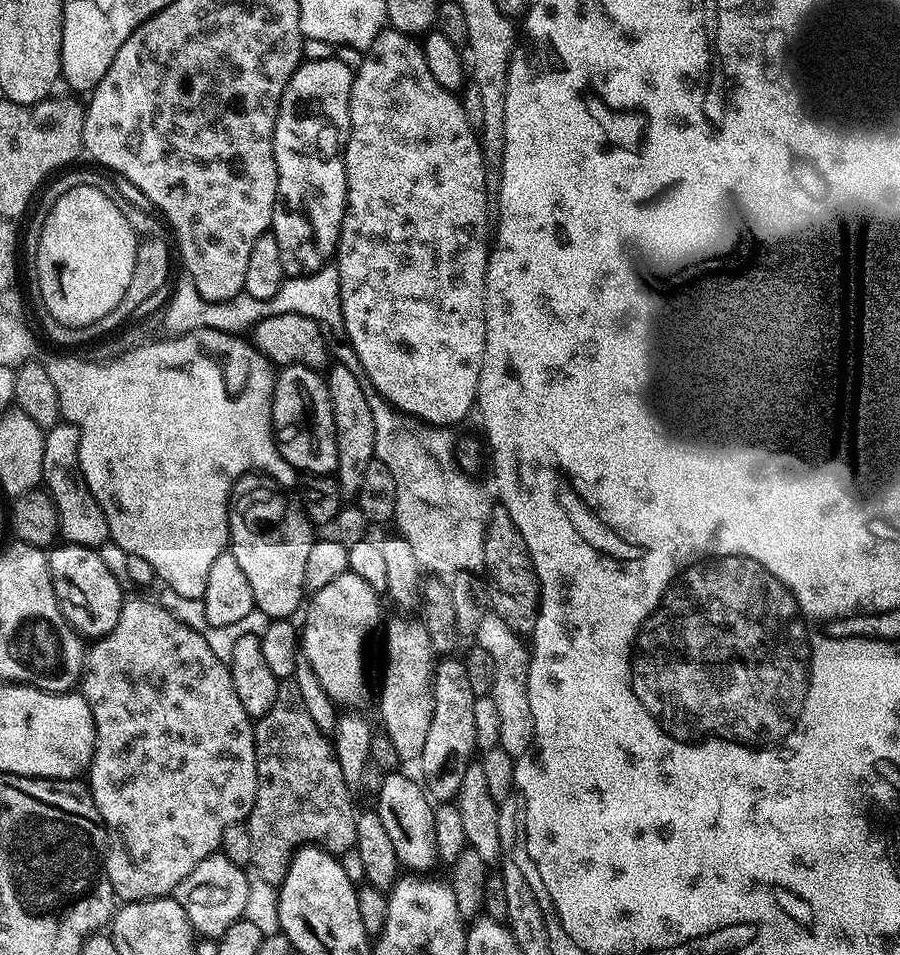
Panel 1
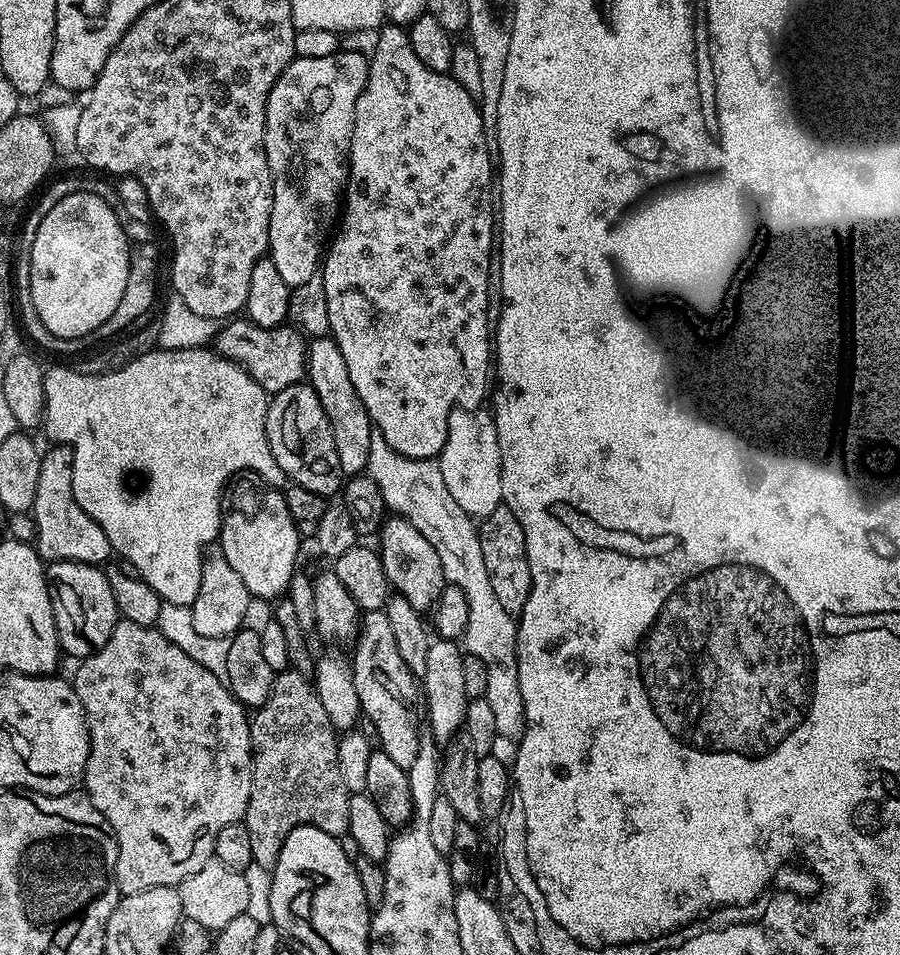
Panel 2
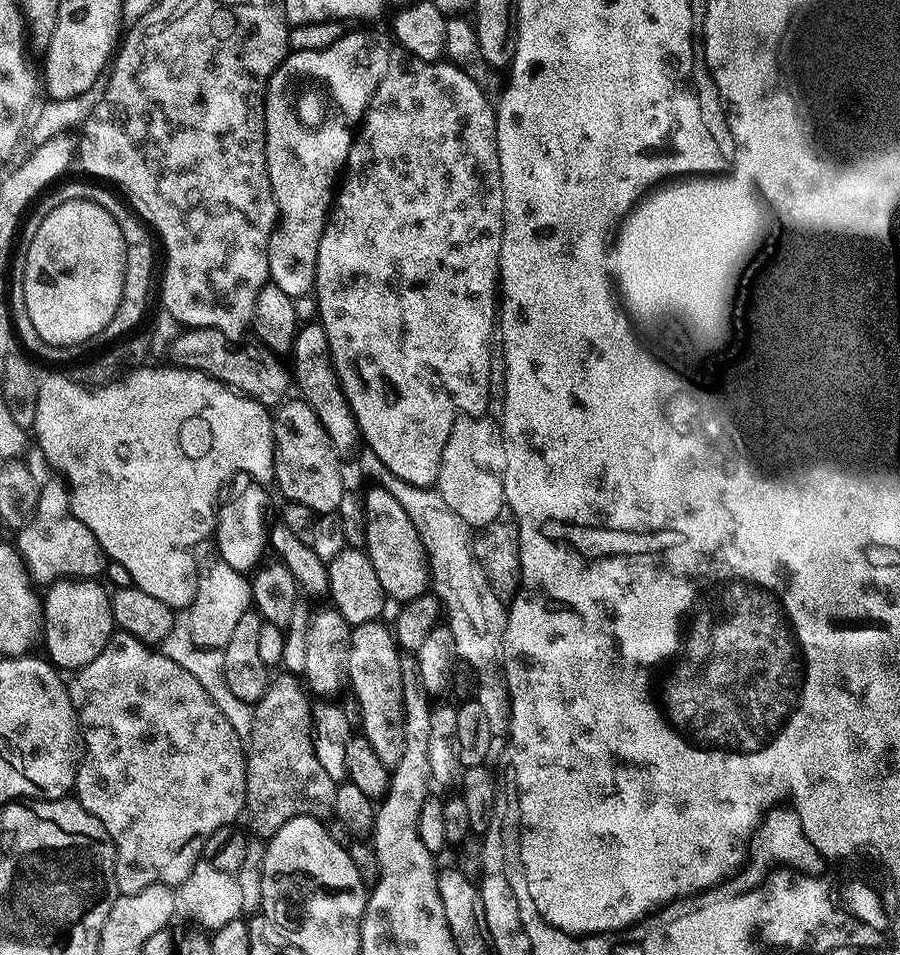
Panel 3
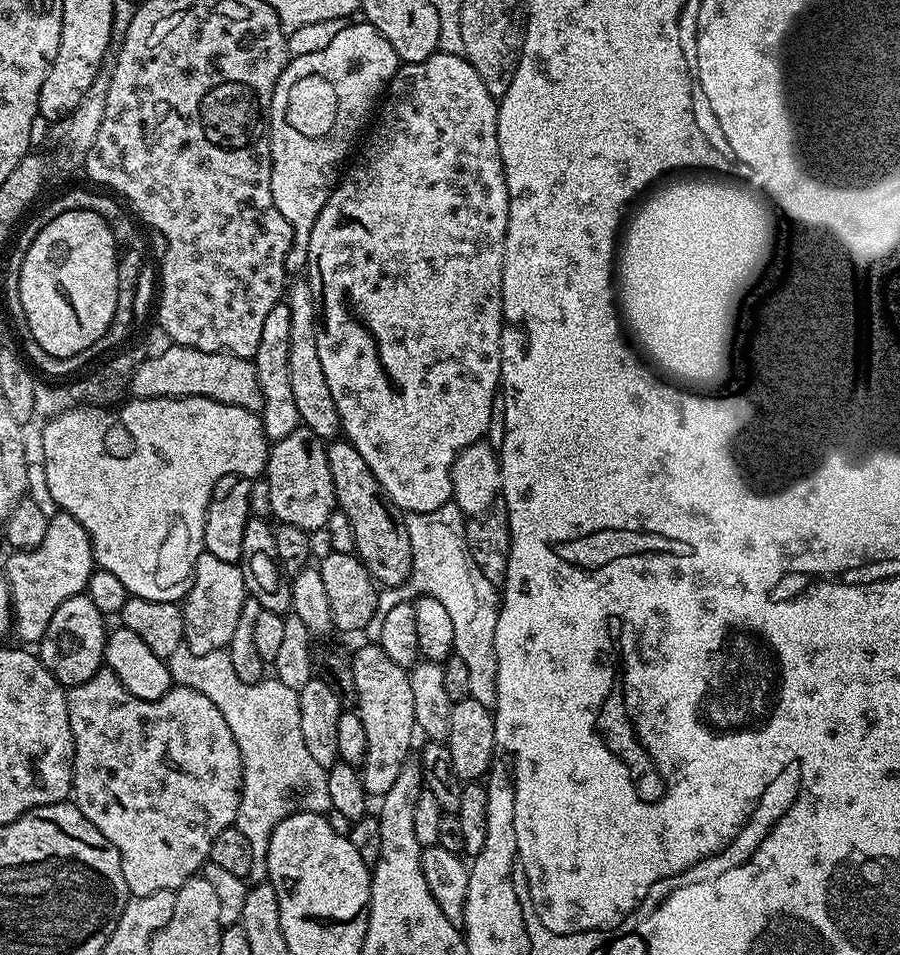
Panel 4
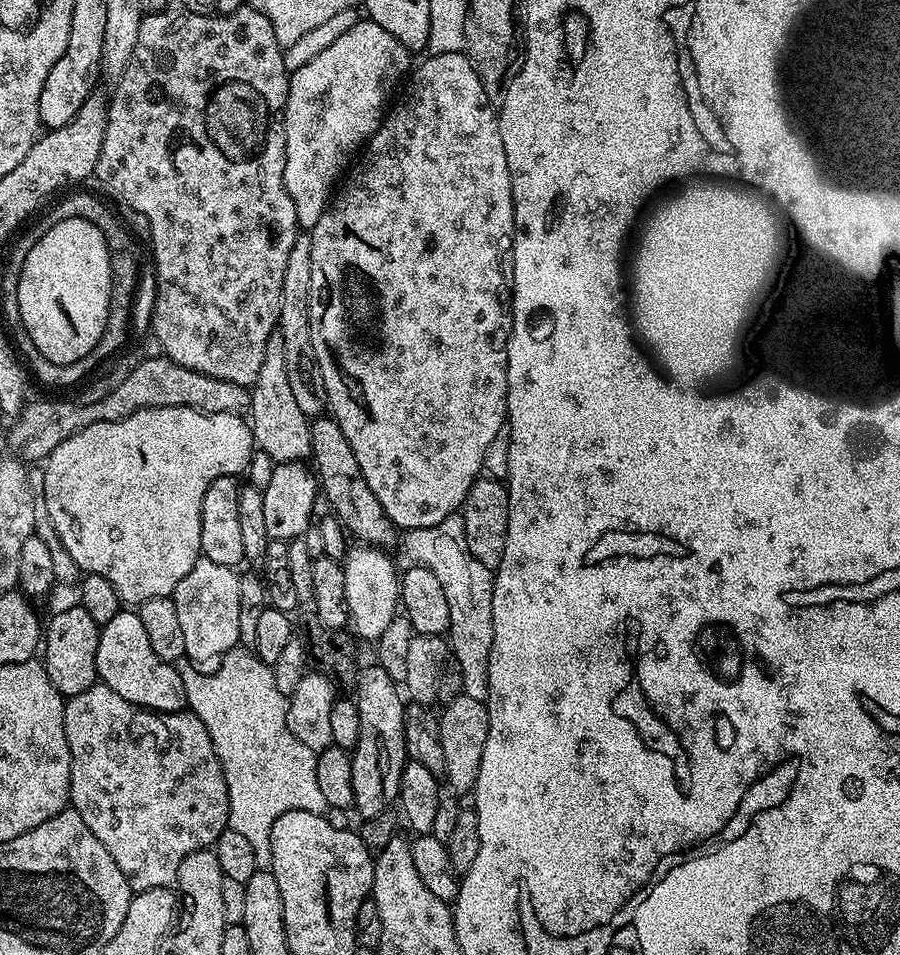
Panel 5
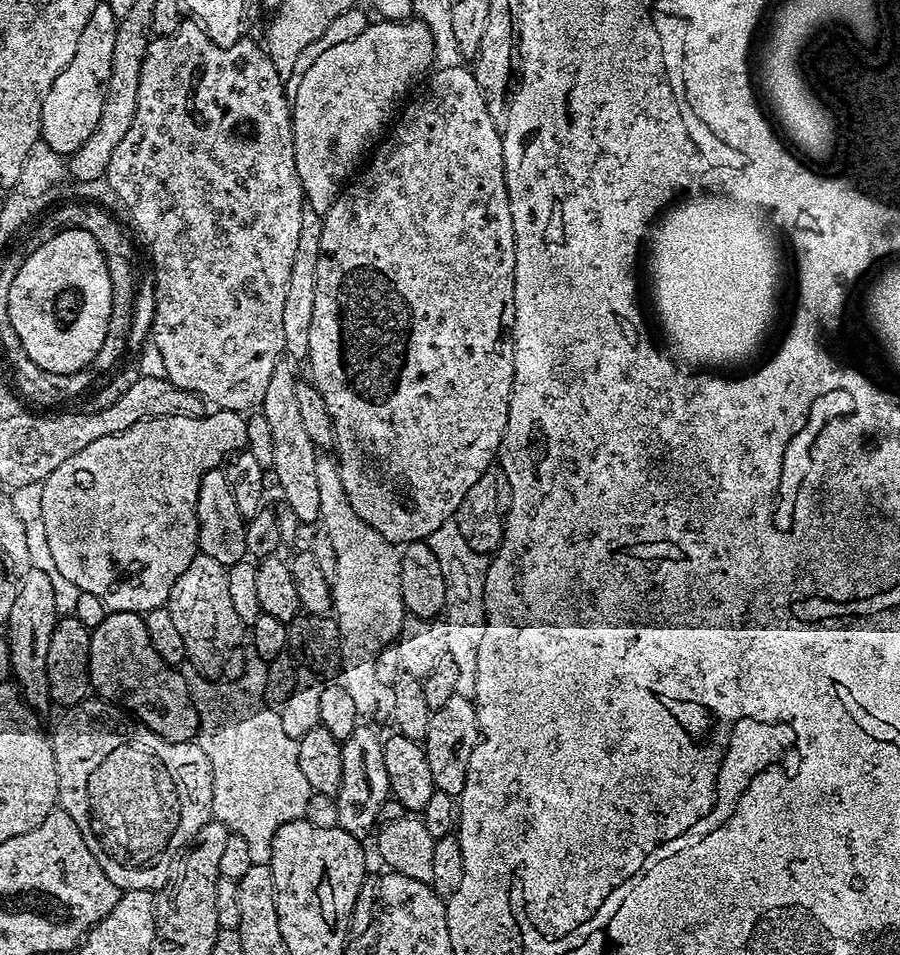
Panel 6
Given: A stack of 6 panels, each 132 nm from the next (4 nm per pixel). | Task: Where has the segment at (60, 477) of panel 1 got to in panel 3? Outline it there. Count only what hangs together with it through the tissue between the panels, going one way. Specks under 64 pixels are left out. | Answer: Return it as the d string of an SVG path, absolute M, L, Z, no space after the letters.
M45 479L41 483L34 518L30 518L28 525L15 533L14 539L14 547L29 577L42 586L73 578L96 578L106 568L106 557L98 538L94 538L92 531L73 514L72 497L63 479L55 479Z

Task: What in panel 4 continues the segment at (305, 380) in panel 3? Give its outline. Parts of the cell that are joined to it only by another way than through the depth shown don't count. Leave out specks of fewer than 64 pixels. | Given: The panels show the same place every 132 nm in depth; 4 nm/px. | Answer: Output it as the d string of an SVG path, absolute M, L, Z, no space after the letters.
M300 278L296 285L286 292L286 303L290 310L290 387L294 389L294 403L298 406L298 414L303 427L312 431L319 440L331 442L341 435L338 406L334 406L334 394L330 394L330 386L326 386L326 374L322 374L322 362L318 358L318 305L312 295L312 287L307 279Z

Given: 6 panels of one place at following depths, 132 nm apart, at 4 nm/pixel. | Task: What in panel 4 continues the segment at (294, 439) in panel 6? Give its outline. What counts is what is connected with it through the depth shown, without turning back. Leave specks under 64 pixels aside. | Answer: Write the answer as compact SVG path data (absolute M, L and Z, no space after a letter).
M287 303L276 304L274 310L270 310L270 314L267 315L254 363L264 399L264 434L269 441L275 442L286 438L286 434L301 427L298 406L294 403L294 389L290 387L290 310Z

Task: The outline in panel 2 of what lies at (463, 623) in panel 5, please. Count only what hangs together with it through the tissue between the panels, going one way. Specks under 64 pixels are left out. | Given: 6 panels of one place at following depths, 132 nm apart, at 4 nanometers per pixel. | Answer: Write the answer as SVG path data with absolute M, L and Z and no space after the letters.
M379 435L370 438L370 458L367 475L378 482L382 490L385 509L389 513L408 520L442 558L444 579L458 586L466 594L466 606L470 616L466 618L466 630L462 637L462 648L467 654L480 658L487 671L486 692L483 699L490 702L494 714L497 737L504 736L511 742L519 741L524 734L524 707L522 690L518 686L518 662L516 661L516 625L513 613L506 611L502 602L494 595L490 586L490 574L482 562L480 533L473 517L458 506L443 482L442 470L435 459L411 460L398 454Z

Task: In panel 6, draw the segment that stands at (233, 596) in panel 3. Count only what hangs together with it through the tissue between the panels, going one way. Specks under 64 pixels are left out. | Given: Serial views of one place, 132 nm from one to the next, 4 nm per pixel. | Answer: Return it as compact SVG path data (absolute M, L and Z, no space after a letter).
M197 554L182 570L182 574L168 595L167 608L178 634L182 634L184 650L189 661L196 664L212 664L223 652L228 652L240 639L245 639L246 624L234 608L230 598L228 569L223 564L214 562L214 558Z

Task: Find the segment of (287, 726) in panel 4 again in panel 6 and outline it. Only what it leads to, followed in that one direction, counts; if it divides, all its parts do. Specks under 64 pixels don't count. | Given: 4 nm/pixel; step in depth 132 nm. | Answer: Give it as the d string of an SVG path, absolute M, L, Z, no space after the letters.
M190 671L186 679L188 688L192 691L196 713L200 716L198 743L206 758L210 758L212 767L212 815L235 835L246 838L253 864L271 865L272 843L277 830L286 822L301 819L314 794L310 782L306 782L302 766L298 766L298 743L280 725L279 715L262 699L261 673L244 672L229 684L219 684L216 680L207 680L206 677Z

